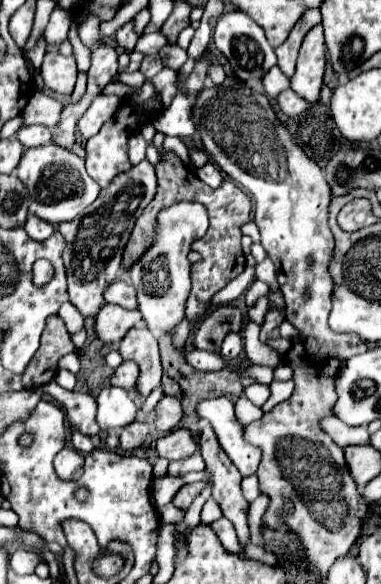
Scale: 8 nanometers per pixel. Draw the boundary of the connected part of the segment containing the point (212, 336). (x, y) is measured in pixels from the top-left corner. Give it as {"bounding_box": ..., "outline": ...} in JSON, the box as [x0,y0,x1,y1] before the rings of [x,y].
{"bounding_box":[195,305,245,353],"outline":[[[233,305],[213,309],[195,331],[195,347],[211,353],[221,353],[221,343],[227,333],[241,333],[245,327],[243,311]]]}

